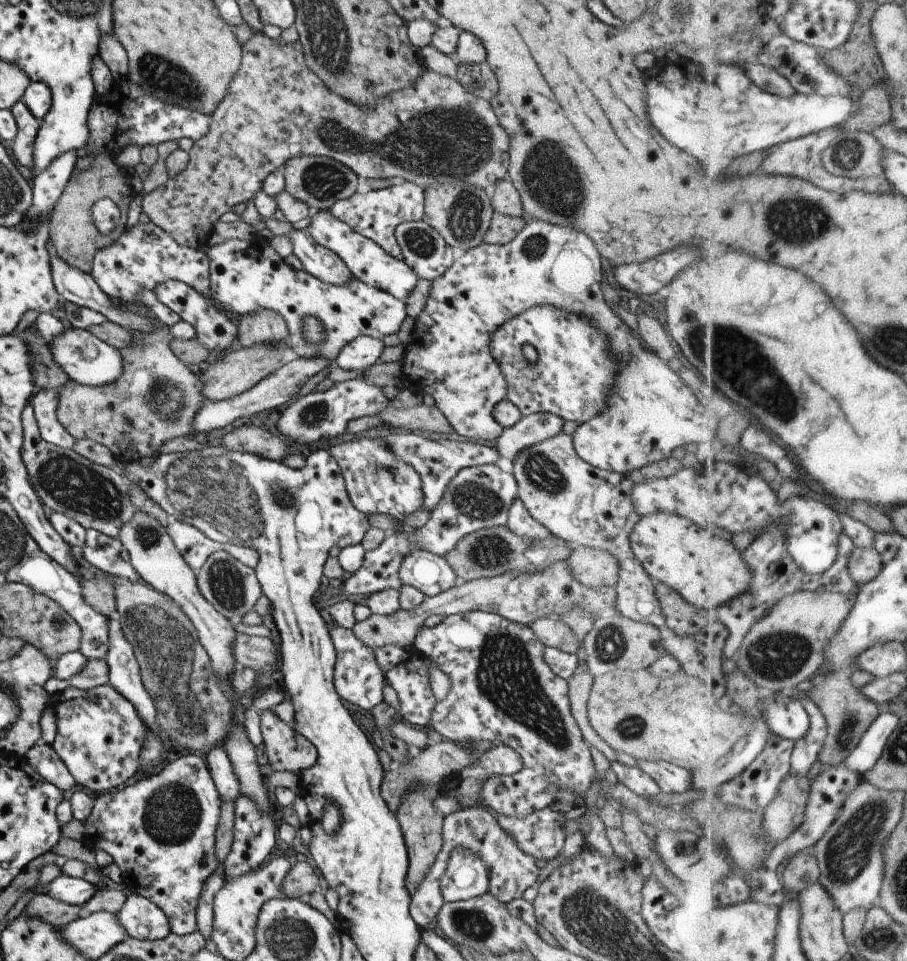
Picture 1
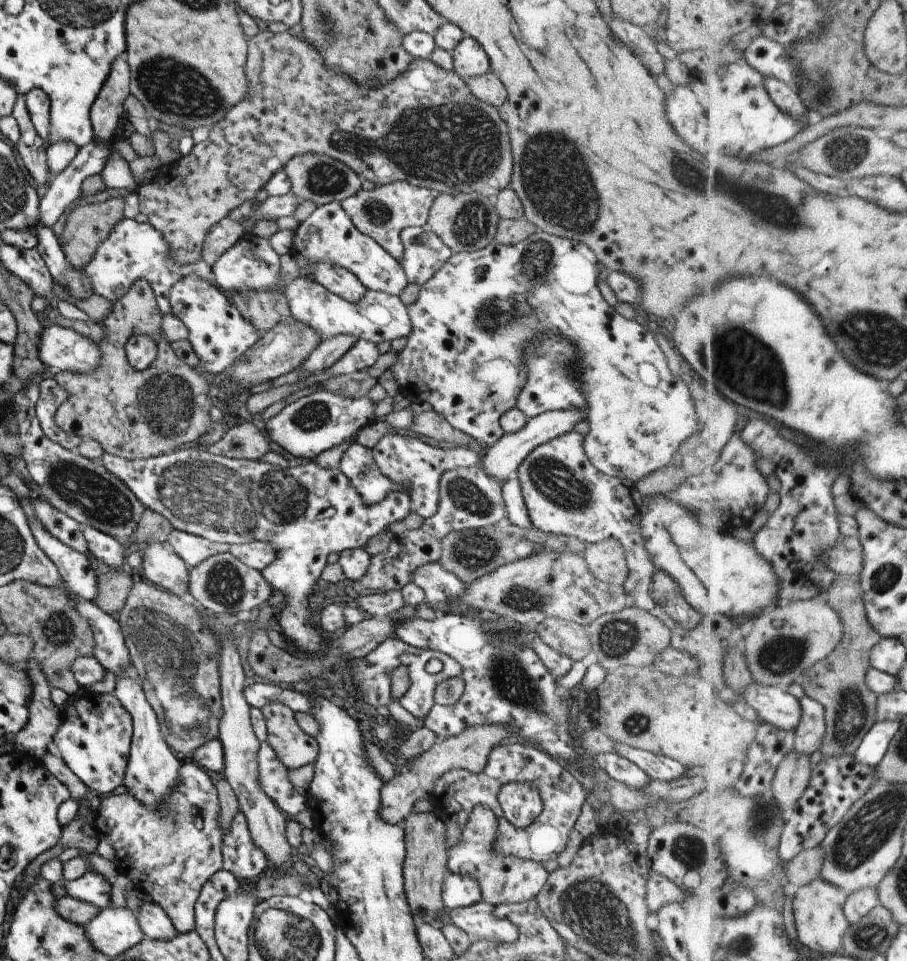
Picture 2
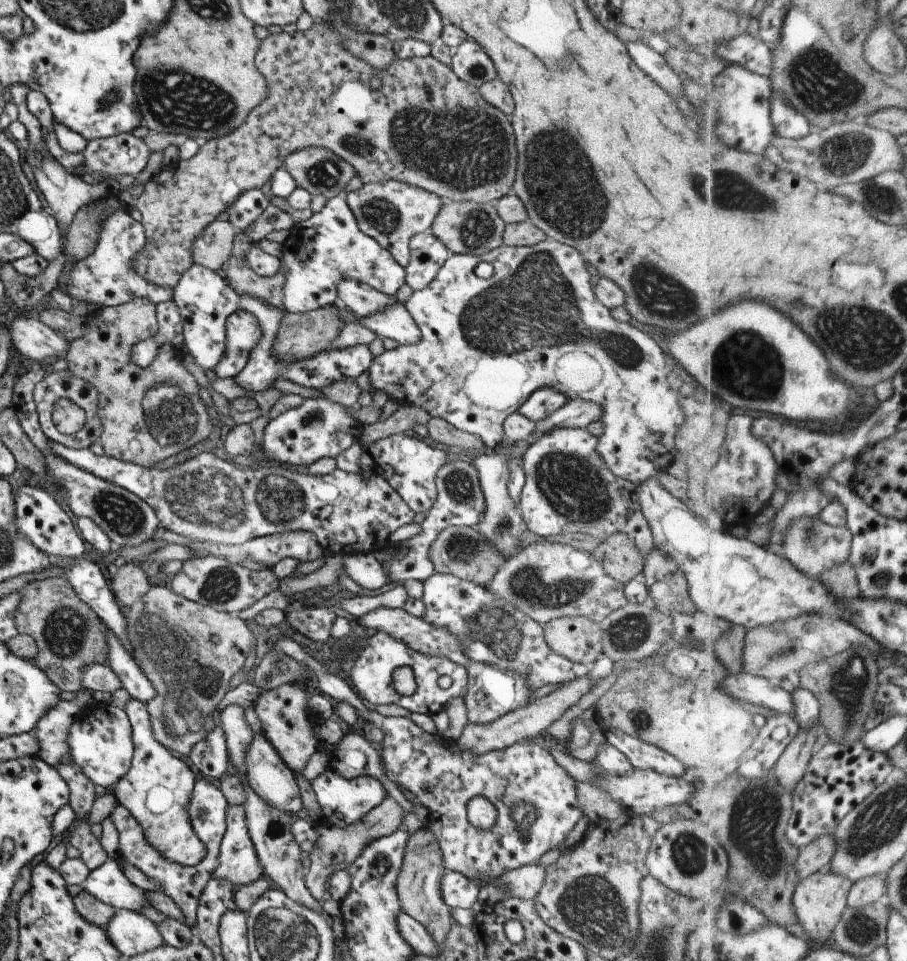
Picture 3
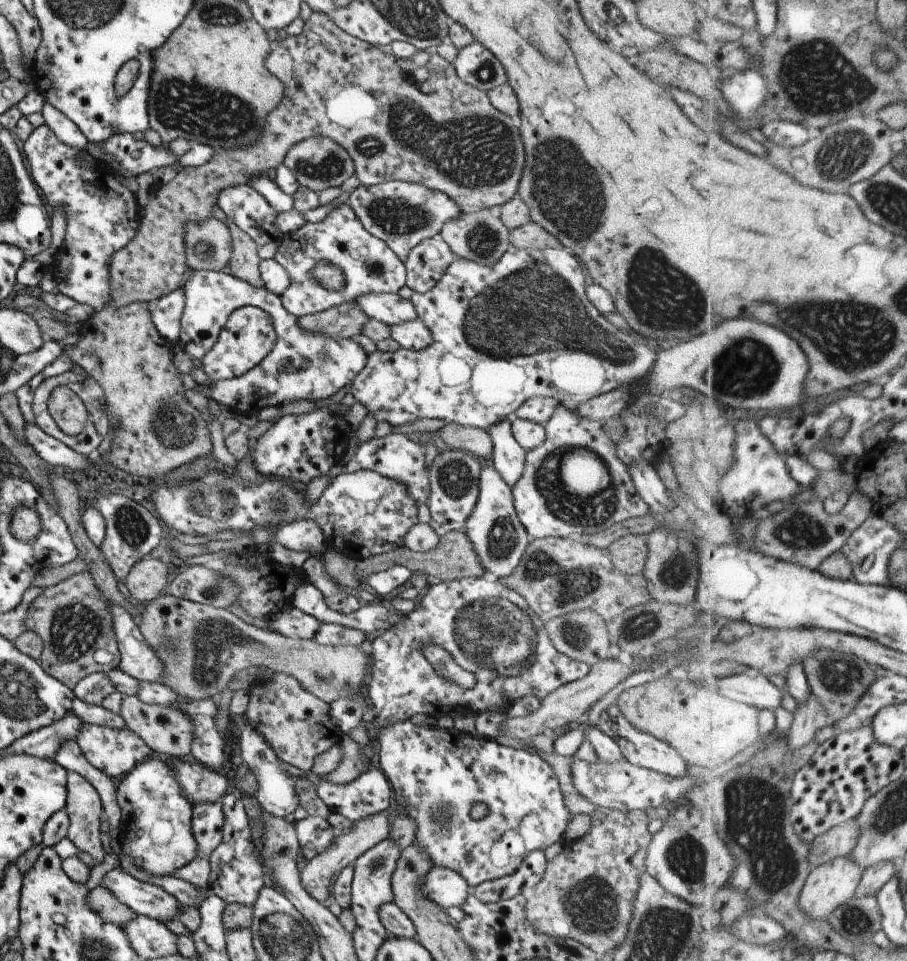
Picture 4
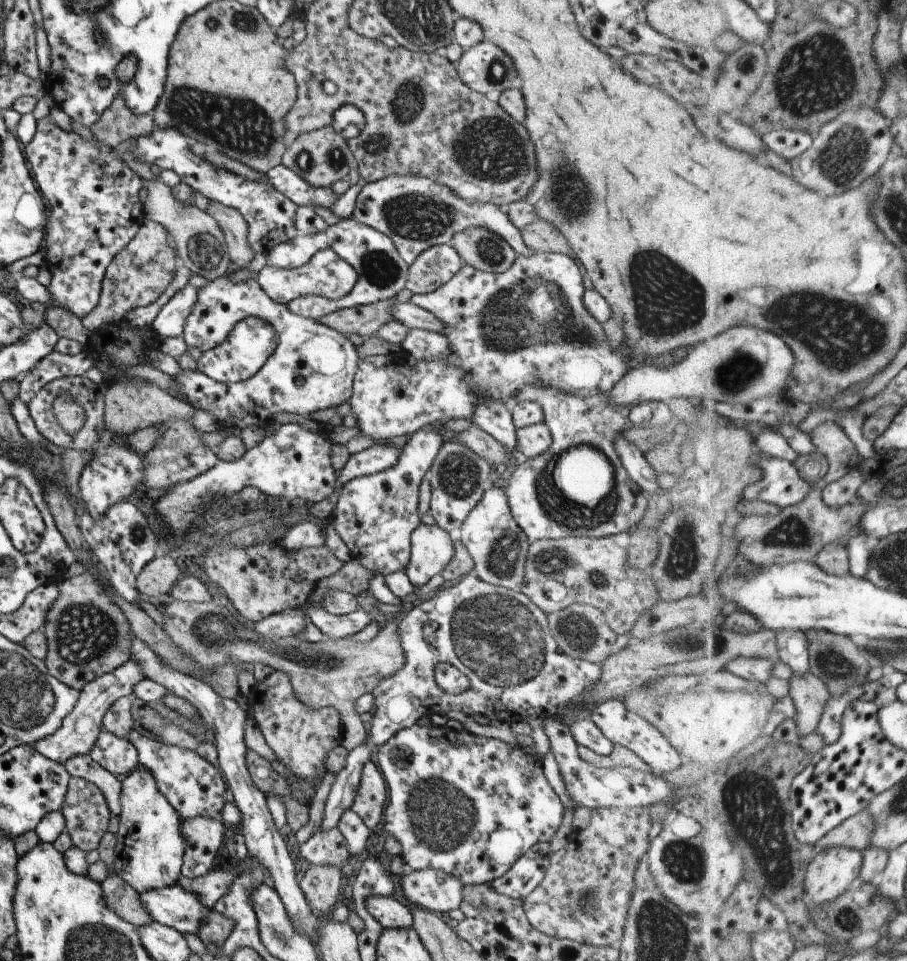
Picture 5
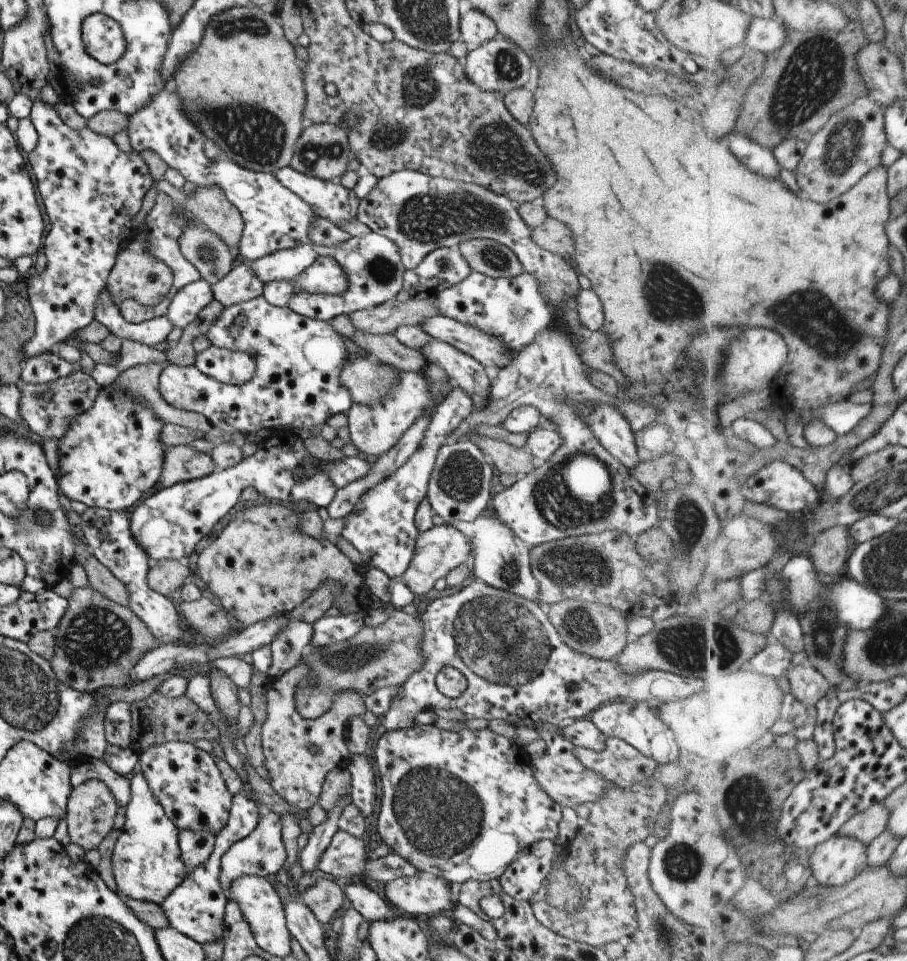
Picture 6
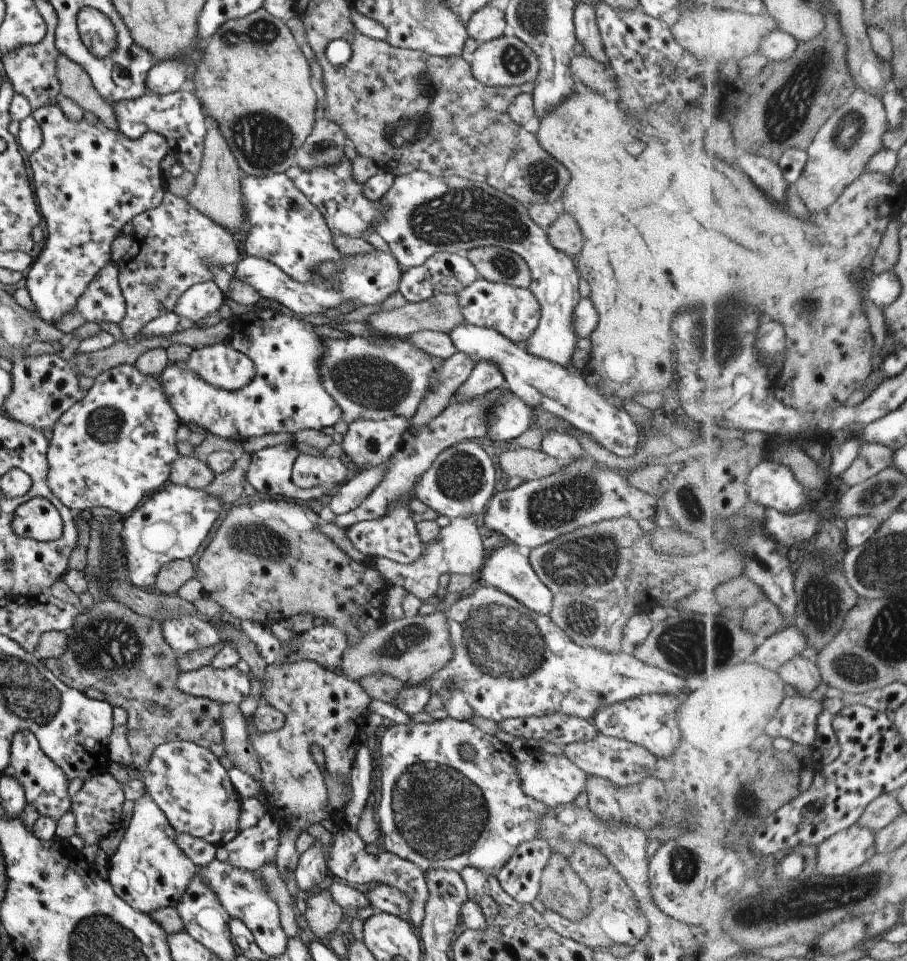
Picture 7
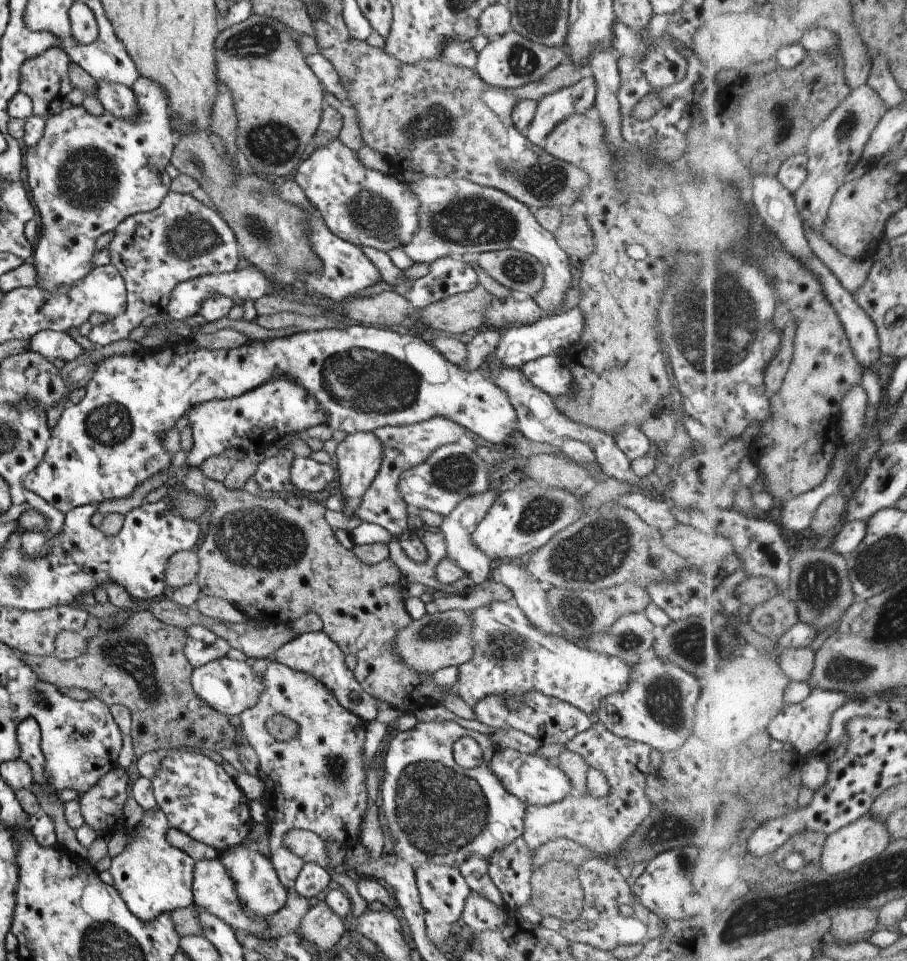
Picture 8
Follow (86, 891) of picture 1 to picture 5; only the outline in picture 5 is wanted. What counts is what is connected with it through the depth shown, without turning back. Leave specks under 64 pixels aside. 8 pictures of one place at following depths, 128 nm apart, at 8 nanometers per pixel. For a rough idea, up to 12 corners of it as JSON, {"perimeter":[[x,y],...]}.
{"perimeter":[[177,885],[139,894],[152,920],[197,934],[211,912]]}

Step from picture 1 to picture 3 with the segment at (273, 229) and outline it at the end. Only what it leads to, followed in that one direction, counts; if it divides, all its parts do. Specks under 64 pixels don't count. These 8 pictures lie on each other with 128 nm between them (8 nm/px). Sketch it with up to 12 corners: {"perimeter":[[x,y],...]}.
{"perimeter":[[335,284],[337,302],[357,317],[397,302],[368,284]]}

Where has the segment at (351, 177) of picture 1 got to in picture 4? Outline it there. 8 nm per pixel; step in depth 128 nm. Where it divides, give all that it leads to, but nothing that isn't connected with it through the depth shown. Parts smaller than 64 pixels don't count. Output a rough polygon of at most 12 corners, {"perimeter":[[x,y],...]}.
{"perimeter":[[301,140],[282,162],[299,186],[319,193],[354,173],[339,144]]}

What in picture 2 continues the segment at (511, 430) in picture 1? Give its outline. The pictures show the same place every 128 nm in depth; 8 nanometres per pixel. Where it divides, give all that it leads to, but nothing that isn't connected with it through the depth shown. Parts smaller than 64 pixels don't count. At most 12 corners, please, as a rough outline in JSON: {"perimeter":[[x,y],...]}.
{"perimeter":[[586,410],[528,418],[488,447],[480,467],[503,484],[536,446],[573,431]]}

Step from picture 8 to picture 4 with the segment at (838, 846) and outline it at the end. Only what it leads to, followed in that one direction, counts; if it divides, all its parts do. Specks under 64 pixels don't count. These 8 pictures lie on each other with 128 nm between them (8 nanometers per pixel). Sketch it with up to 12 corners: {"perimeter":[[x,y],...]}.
{"perimeter":[[849,855],[814,867],[801,912],[828,920],[856,896],[864,868]]}

